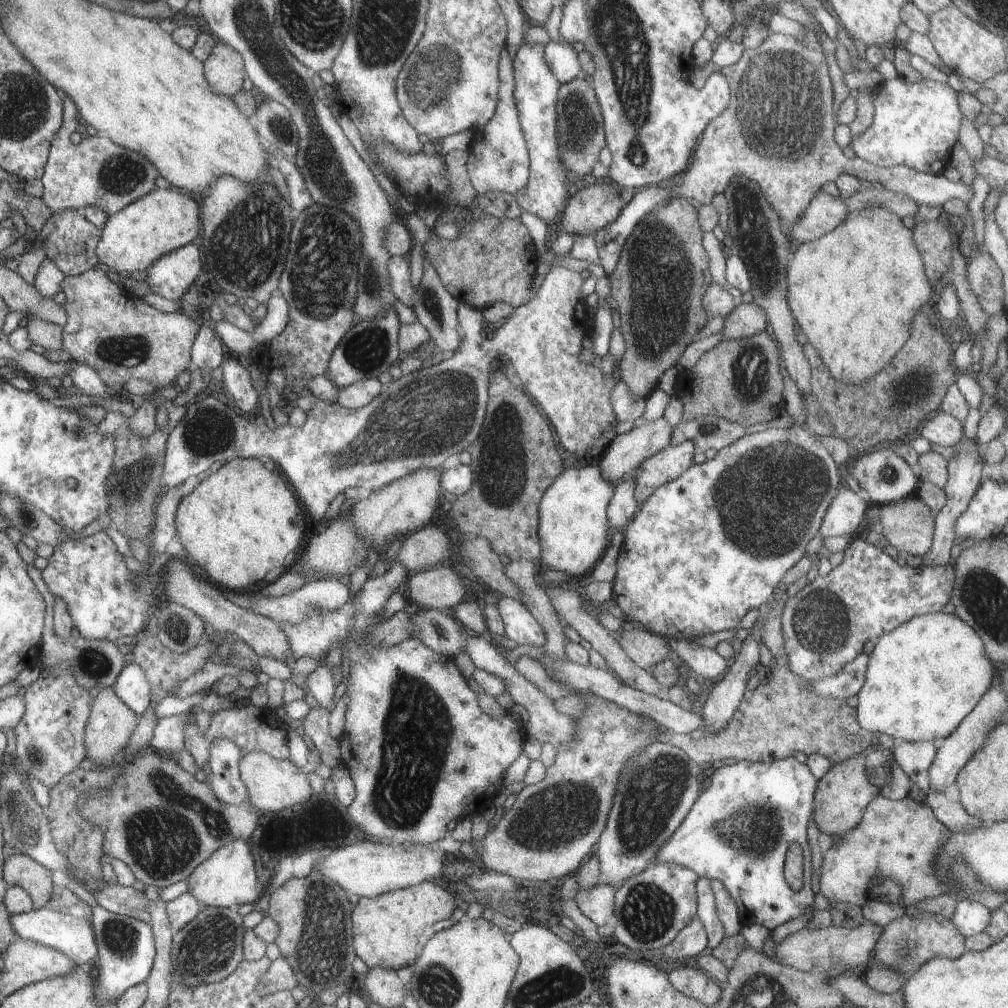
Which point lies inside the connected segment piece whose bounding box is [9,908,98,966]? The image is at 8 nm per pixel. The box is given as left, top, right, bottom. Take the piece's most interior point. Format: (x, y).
(70, 935)

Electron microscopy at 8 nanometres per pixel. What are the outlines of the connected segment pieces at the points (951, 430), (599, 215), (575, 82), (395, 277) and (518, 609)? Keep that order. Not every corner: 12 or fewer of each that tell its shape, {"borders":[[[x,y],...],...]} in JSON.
{"borders":[[[937,410],[917,435],[936,446],[956,447],[963,422]],[[608,180],[578,190],[566,203],[561,233],[594,235],[623,210]],[[582,77],[560,86],[563,166],[590,175],[607,147],[594,90]],[[409,257],[388,262],[392,296],[413,307]],[[520,600],[495,604],[505,635],[518,645],[540,647],[546,636]]]}

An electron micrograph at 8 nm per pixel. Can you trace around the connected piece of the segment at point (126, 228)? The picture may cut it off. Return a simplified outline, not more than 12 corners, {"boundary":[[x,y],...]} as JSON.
{"boundary":[[172,187],[108,218],[97,259],[140,274],[191,244],[200,208]]}

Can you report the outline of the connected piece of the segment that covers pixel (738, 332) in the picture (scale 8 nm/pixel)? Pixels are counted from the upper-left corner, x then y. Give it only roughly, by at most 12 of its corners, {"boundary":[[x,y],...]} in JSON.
{"boundary":[[755,303],[725,317],[724,339],[768,331],[766,312]]}

